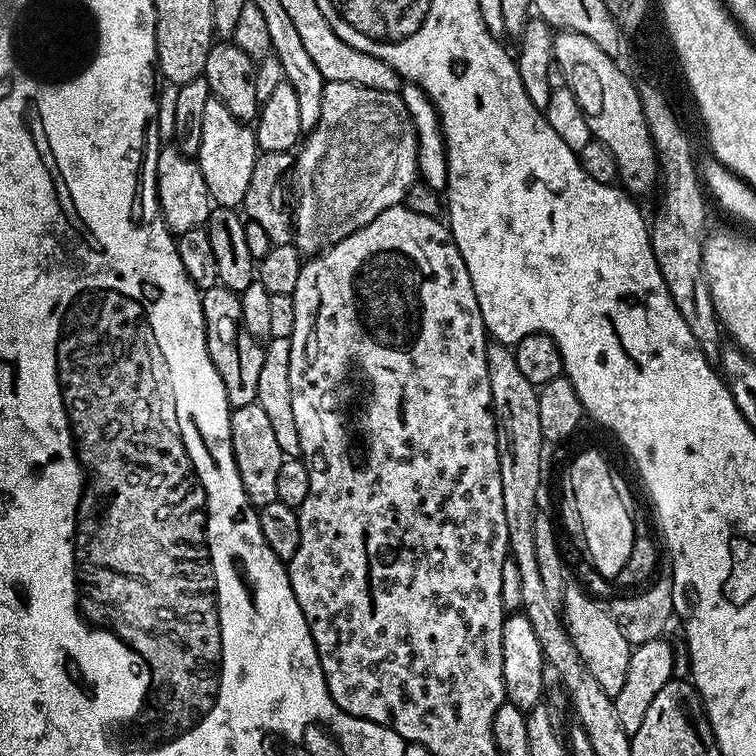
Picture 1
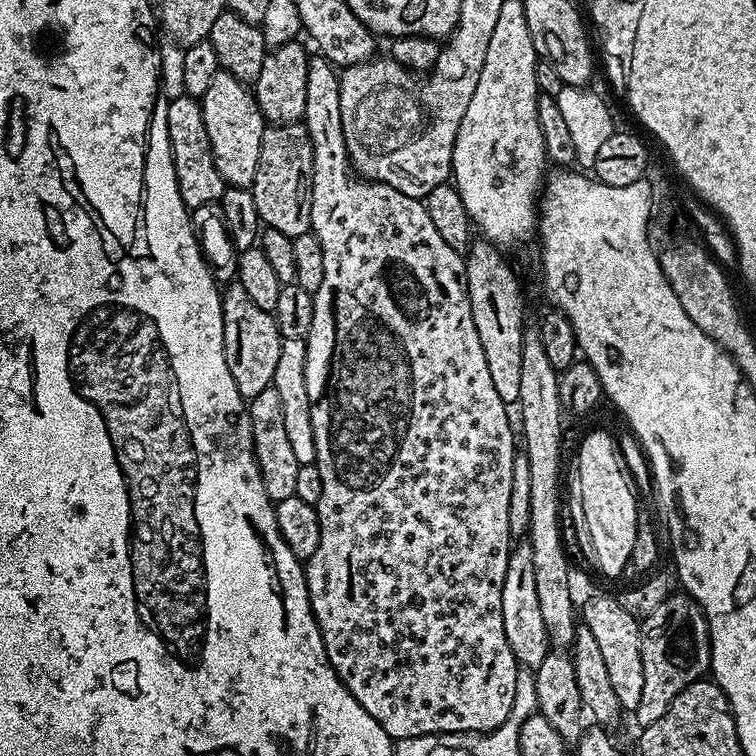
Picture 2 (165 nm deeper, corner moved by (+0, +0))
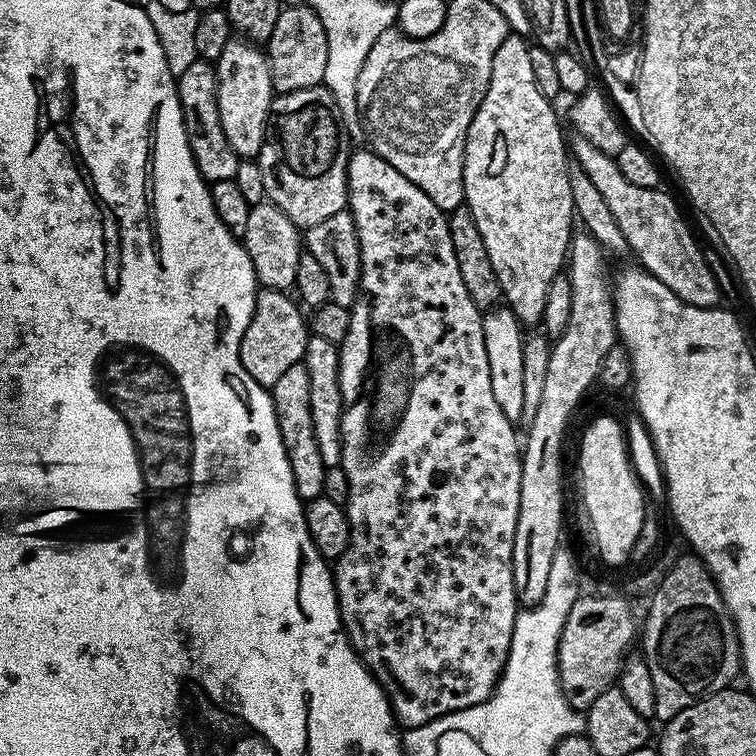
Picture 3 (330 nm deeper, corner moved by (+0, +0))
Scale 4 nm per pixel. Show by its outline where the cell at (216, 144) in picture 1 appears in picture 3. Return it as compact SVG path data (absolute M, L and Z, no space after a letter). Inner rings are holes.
M233 38L226 42L222 58L214 62L218 82L218 114L222 118L222 130L226 130L226 139L242 158L259 157L274 95L267 55L256 48L259 47L255 43L243 38Z

